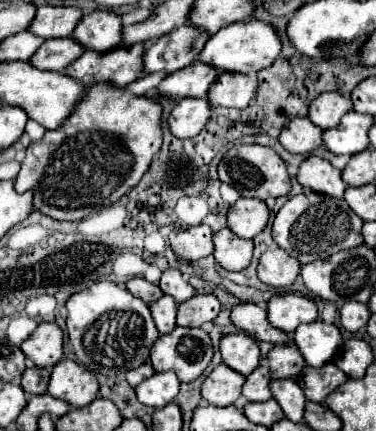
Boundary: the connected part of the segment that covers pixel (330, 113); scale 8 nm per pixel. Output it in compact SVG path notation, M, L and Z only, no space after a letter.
M323 92L311 102L309 120L315 126L327 130L327 128L337 126L341 116L347 114L351 108L353 108L353 104L351 104L349 98L345 98L345 96L337 94L337 92Z

